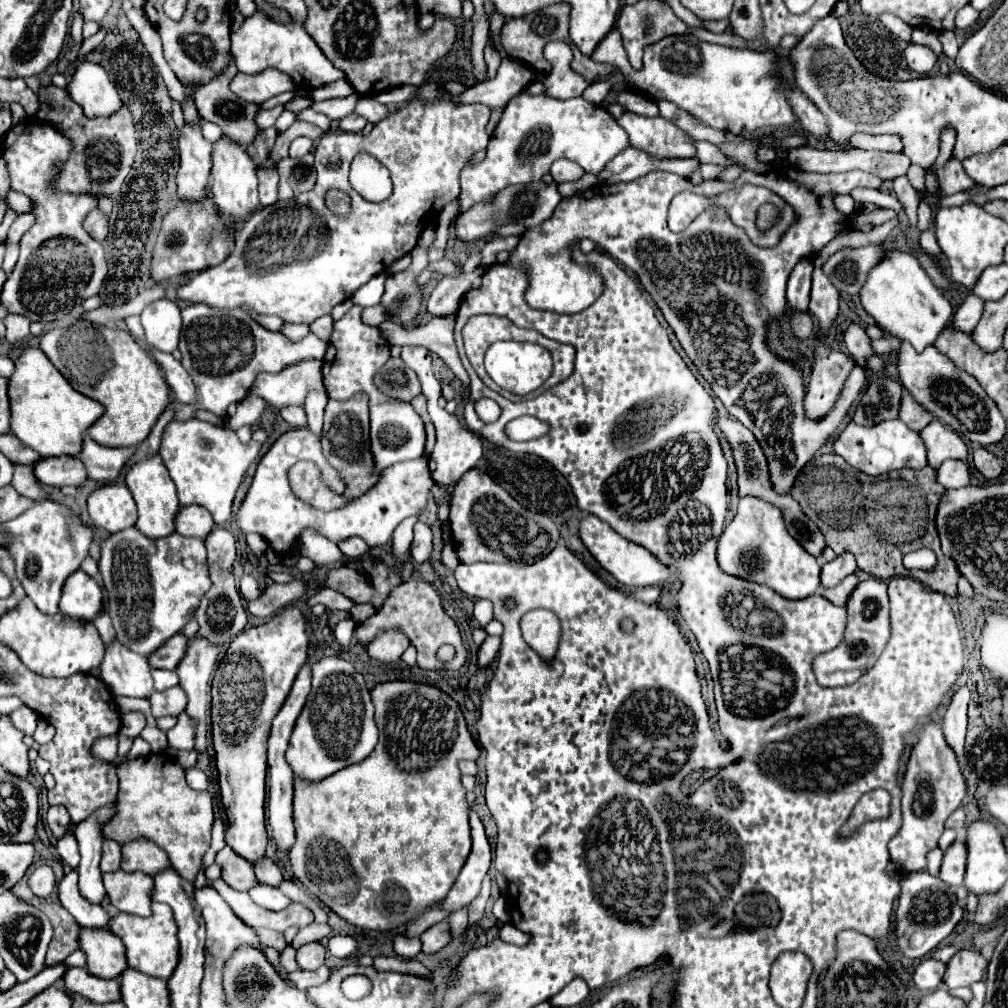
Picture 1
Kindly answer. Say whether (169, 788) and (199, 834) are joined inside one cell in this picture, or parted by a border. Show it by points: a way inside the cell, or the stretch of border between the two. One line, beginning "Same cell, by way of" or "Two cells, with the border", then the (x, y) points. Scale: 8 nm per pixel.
Same cell, by way of (187, 822)

